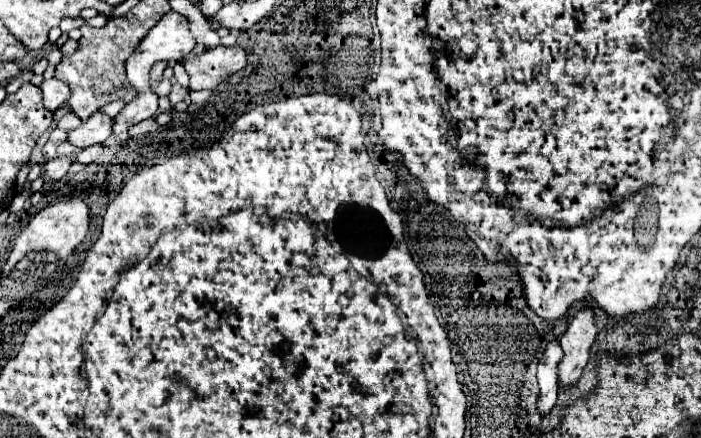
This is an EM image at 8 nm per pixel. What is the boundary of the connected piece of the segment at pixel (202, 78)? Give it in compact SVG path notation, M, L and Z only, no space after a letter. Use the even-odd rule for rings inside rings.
M219 45L189 57L183 65L191 77L189 91L215 89L223 81L223 77L245 69L247 53L239 45L233 47Z

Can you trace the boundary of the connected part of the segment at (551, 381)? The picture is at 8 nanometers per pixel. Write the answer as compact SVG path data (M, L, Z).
M559 339L549 341L541 361L539 361L539 371L537 371L537 379L539 379L539 387L541 387L541 395L537 399L537 409L541 415L547 415L551 411L551 407L557 401L557 367L563 359L563 349L559 345Z

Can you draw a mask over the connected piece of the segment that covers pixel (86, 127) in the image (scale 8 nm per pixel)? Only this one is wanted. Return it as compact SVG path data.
M95 113L87 121L81 123L81 127L67 133L67 141L79 149L85 149L89 145L103 143L111 135L113 121L107 119L103 113Z

